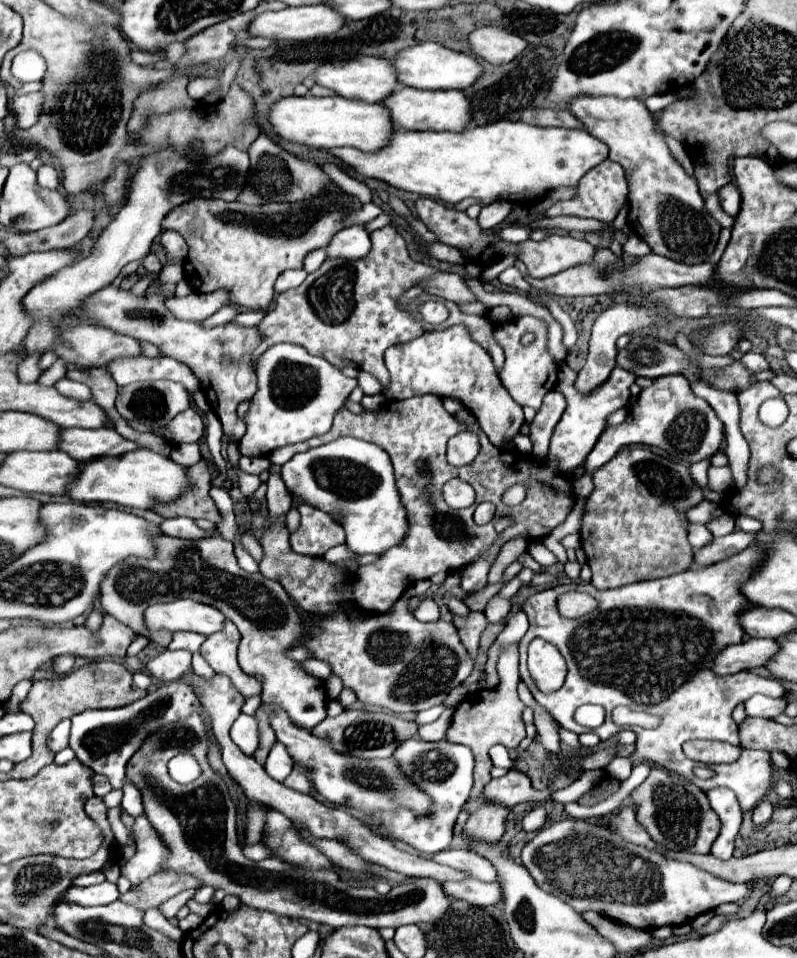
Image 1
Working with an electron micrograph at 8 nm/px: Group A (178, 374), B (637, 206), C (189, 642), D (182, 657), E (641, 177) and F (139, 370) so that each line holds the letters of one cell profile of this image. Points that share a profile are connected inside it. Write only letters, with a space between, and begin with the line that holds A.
A F
B E
C
D

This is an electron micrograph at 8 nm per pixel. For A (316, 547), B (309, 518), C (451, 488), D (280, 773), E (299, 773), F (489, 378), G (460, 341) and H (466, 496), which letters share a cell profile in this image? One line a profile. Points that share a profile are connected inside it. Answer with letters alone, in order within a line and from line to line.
A B
C H
D
E
F G

